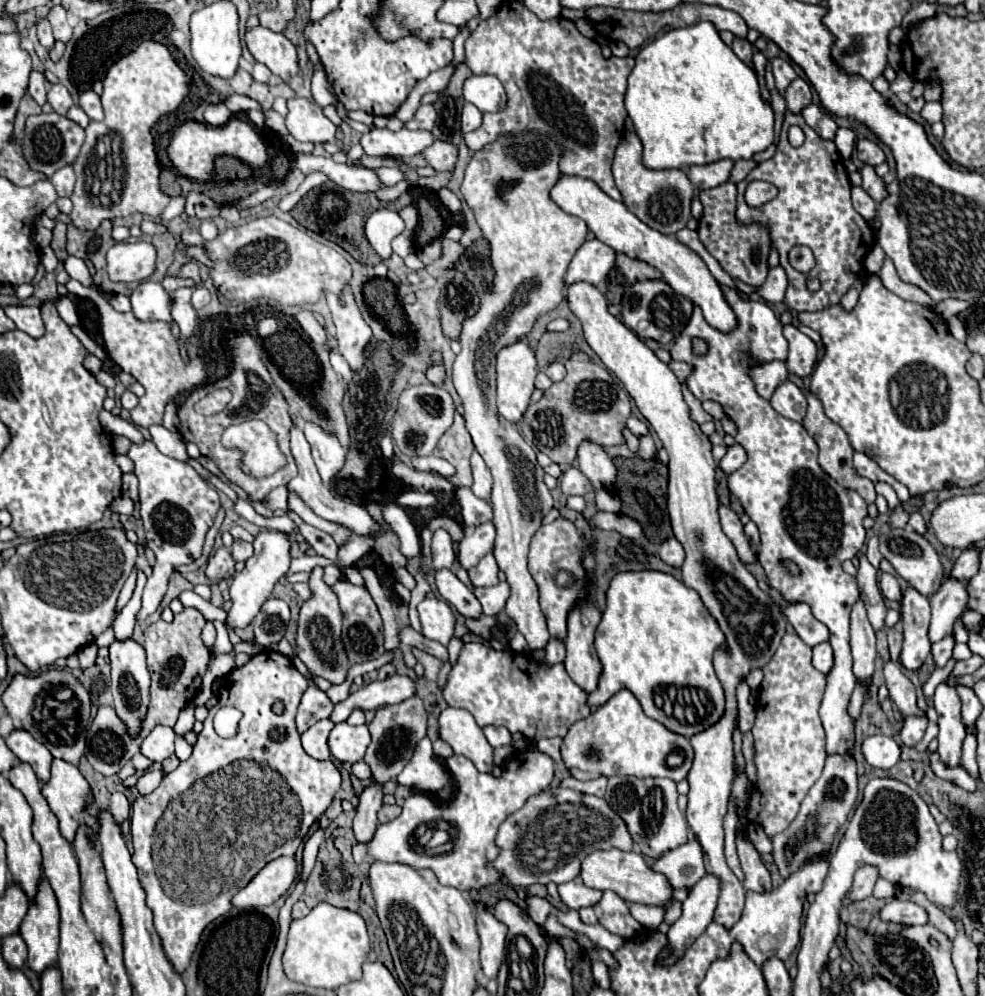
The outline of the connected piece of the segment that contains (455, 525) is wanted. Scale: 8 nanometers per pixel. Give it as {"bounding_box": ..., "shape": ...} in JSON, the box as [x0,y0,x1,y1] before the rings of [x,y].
{"bounding_box":[430,515,464,554],"shape":[[[436,515],[436,517],[430,519],[430,529],[434,531],[434,529],[438,529],[438,527],[448,529],[448,533],[452,533],[453,550],[454,553],[457,554],[458,539],[464,535],[462,525],[460,525],[454,517],[448,517],[448,515]]]}

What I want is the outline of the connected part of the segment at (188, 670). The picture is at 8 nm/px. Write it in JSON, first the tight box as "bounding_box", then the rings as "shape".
{"bounding_box":[142,607,212,735],"shape":[[[186,607],[182,613],[174,615],[172,623],[164,623],[160,619],[144,631],[144,649],[148,655],[148,671],[152,675],[150,705],[142,721],[144,735],[148,735],[156,725],[174,727],[178,713],[196,697],[206,667],[212,659],[212,651],[204,645],[200,635],[204,625],[204,615],[194,607]]]}

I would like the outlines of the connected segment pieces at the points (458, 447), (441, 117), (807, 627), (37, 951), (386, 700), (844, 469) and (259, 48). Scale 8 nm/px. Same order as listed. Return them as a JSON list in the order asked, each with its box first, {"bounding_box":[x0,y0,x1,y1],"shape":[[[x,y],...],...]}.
[{"bounding_box":[434,413,474,487],"shape":[[[460,413],[454,415],[452,427],[442,435],[438,447],[434,449],[434,457],[446,459],[454,465],[456,473],[452,477],[444,477],[454,487],[470,487],[472,485],[472,473],[470,473],[470,455],[474,451],[470,433],[464,427],[464,419]]]},{"bounding_box":[434,63,472,145],"shape":[[[466,63],[458,65],[448,87],[442,91],[442,97],[438,101],[434,101],[434,107],[438,113],[434,137],[440,141],[450,141],[454,145],[458,145],[462,141],[462,133],[460,133],[460,109],[464,105],[462,85],[470,75],[472,75],[472,71],[468,69]]]},{"bounding_box":[770,587,828,647],"shape":[[[770,587],[770,597],[774,599],[774,603],[782,609],[782,613],[786,615],[788,623],[796,629],[796,633],[800,635],[800,639],[814,647],[818,645],[820,641],[828,641],[828,629],[824,623],[820,623],[814,615],[812,615],[812,609],[808,603],[792,603],[792,601],[786,601],[782,597],[782,593],[774,587]]]},{"bounding_box":[20,879,58,975],"shape":[[[48,879],[38,881],[36,897],[28,905],[28,913],[20,925],[20,935],[28,945],[28,967],[38,975],[56,965],[56,941],[58,941],[58,913],[56,895],[48,885]]]},{"bounding_box":[330,675,416,723],"shape":[[[394,675],[384,681],[372,681],[352,693],[346,701],[338,703],[334,707],[334,713],[330,717],[332,723],[342,723],[346,721],[348,713],[352,709],[362,709],[362,711],[376,711],[378,707],[384,705],[396,705],[406,699],[416,695],[416,679],[410,679],[406,675]]]},{"bounding_box":[802,393,876,505],"shape":[[[808,393],[808,413],[806,413],[802,425],[804,425],[804,429],[808,431],[808,435],[816,441],[816,445],[818,445],[818,449],[820,449],[820,453],[818,453],[818,463],[820,463],[820,467],[822,467],[834,481],[838,481],[842,487],[858,491],[860,497],[862,497],[868,505],[874,503],[874,499],[876,499],[874,485],[872,485],[870,479],[860,477],[860,475],[856,473],[856,469],[854,469],[854,465],[852,465],[852,451],[854,451],[854,449],[852,449],[846,433],[840,429],[840,425],[832,423],[832,421],[824,415],[824,409],[822,409],[820,401],[818,401],[812,393]]]},{"bounding_box":[246,27,298,81],"shape":[[[254,27],[246,33],[246,45],[258,63],[264,63],[272,75],[288,81],[298,75],[298,53],[290,39],[264,27]]]}]

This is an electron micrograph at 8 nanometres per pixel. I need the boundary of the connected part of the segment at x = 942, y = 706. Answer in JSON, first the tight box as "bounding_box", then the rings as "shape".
{"bounding_box":[934,683,966,765],"shape":[[[940,683],[934,693],[934,709],[938,713],[938,753],[946,765],[958,765],[962,757],[962,741],[966,735],[962,723],[962,703],[954,687]]]}

